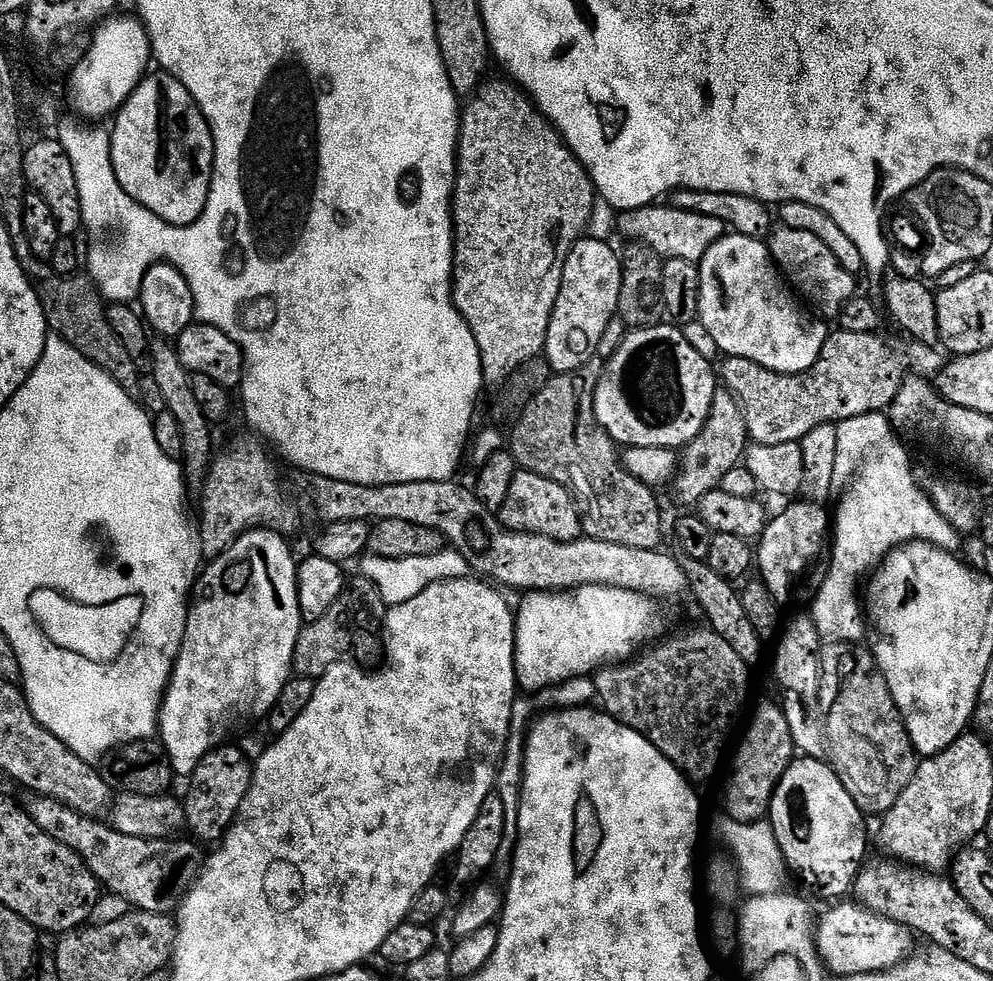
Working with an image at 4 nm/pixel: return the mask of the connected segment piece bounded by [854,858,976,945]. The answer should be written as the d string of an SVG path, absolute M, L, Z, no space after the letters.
M869 859L857 872L854 883L854 896L873 916L904 924L913 933L920 935L921 932L933 945L940 940L944 940L944 944L956 944L956 928L964 928L964 924L968 924L968 928L976 928L972 909L961 903L955 891L936 877L939 875L929 874L898 860L883 859Z

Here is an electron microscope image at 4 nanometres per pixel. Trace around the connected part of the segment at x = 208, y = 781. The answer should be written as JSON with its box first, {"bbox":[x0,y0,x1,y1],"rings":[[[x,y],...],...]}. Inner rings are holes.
{"bbox":[182,746,253,840],"rings":[[[221,746],[210,753],[196,769],[192,771],[188,784],[188,797],[182,800],[184,805],[184,818],[187,831],[197,836],[195,839],[223,840],[233,820],[236,811],[242,806],[246,794],[252,785],[253,765],[233,746]]]}

